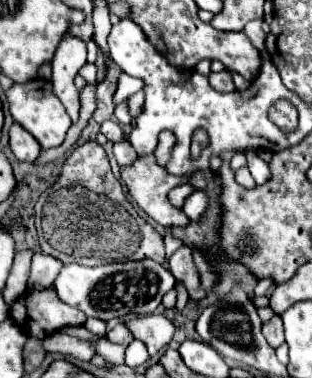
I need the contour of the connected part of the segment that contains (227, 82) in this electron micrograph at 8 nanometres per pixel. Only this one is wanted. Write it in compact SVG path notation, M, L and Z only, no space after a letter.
M230 71L210 73L210 77L208 77L208 79L210 79L210 85L212 85L216 91L220 91L220 93L230 93L230 91L236 91Z

